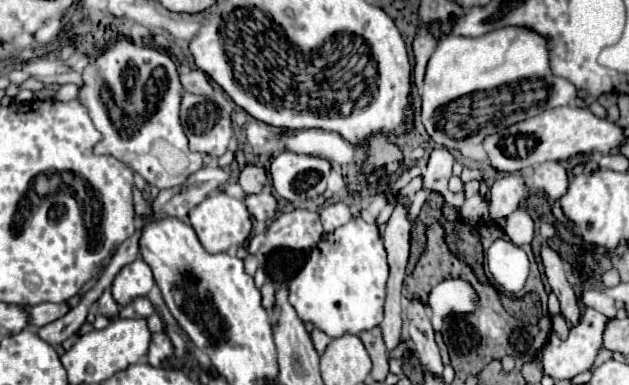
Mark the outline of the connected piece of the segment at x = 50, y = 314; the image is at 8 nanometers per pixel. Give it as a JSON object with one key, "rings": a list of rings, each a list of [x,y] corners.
{"rings":[[[61,302],[61,304],[37,304],[37,306],[25,306],[31,312],[31,324],[35,328],[41,328],[61,316],[65,316],[69,312],[69,304]]]}

